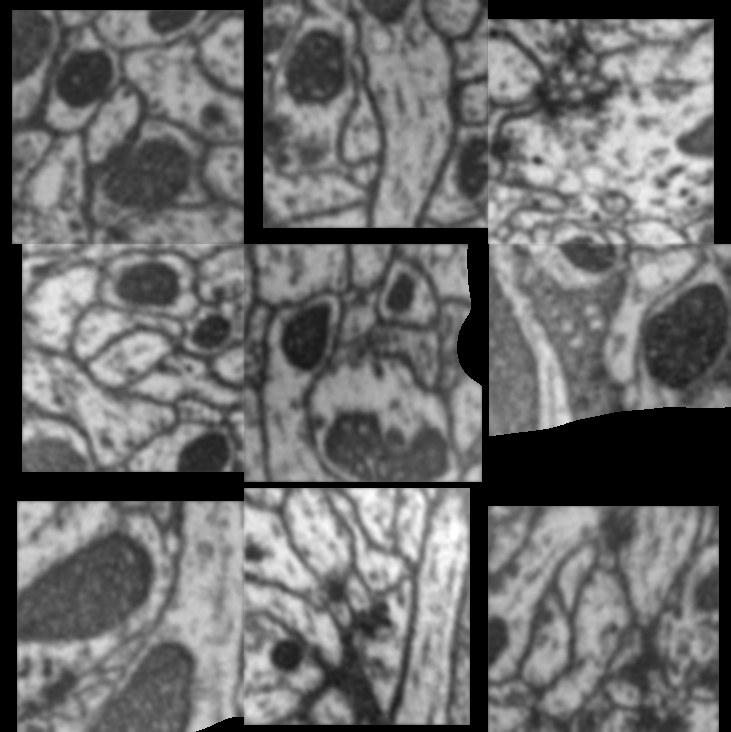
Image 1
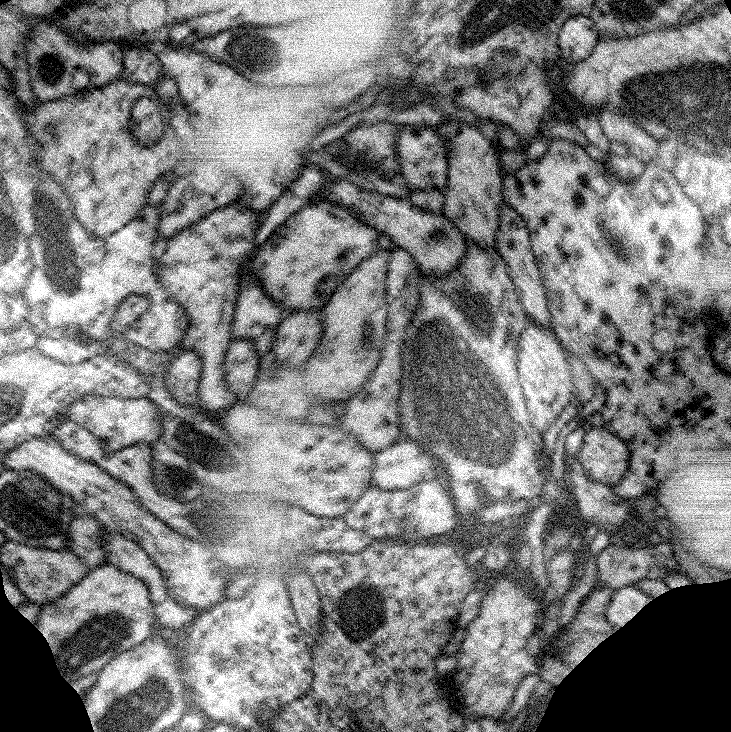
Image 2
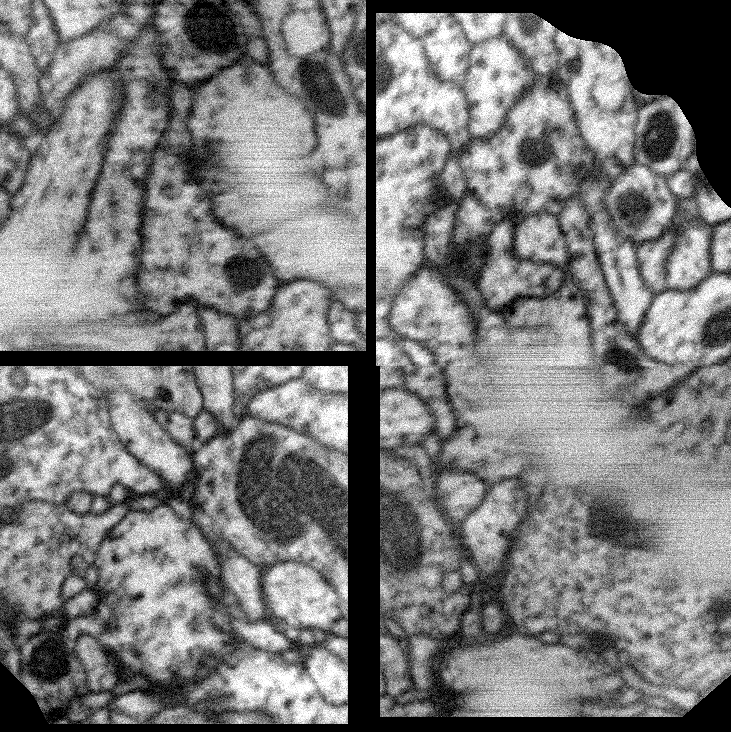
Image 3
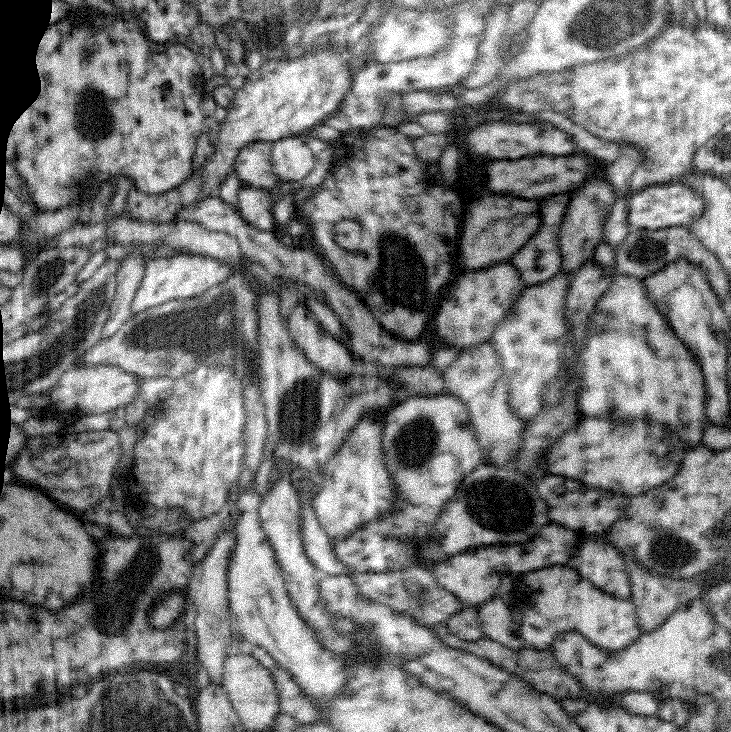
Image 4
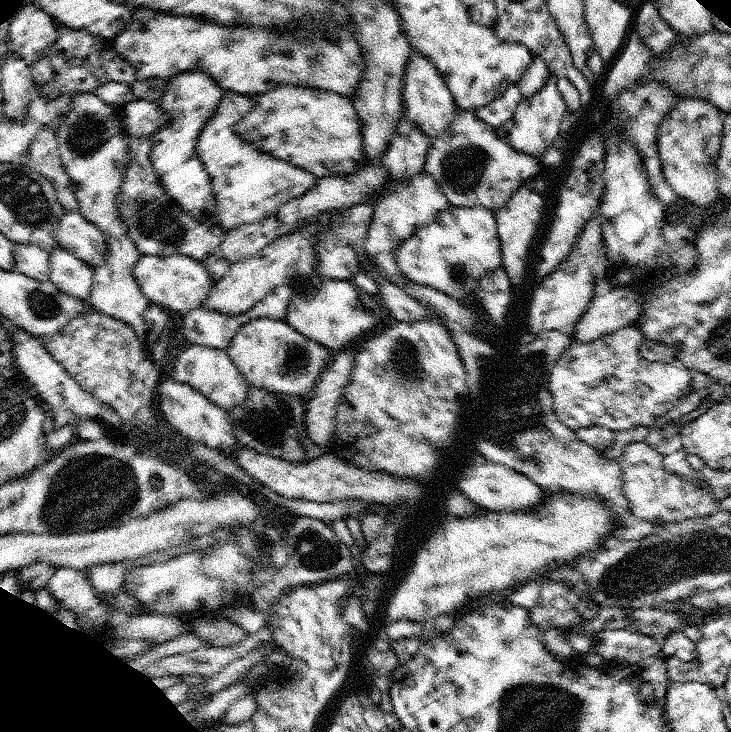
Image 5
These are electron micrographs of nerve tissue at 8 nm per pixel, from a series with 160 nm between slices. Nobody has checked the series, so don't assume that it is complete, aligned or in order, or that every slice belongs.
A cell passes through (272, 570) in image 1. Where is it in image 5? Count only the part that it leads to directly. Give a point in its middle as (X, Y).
(270, 353)

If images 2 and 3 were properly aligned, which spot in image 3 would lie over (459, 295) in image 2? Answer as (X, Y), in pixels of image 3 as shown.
(255, 489)

